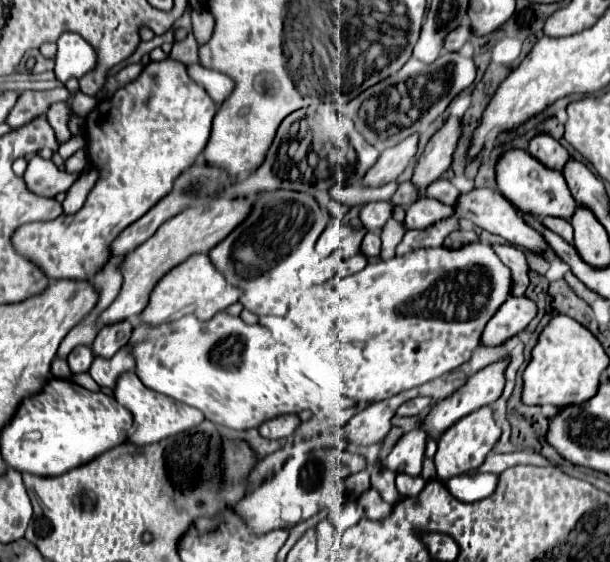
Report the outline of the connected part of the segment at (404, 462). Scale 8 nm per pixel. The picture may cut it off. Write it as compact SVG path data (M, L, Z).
M419 428L409 430L393 446L389 456L383 460L383 466L393 472L419 476L421 464L423 464L423 454L425 454L425 444L427 444L425 432L419 432Z

